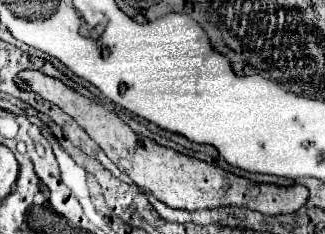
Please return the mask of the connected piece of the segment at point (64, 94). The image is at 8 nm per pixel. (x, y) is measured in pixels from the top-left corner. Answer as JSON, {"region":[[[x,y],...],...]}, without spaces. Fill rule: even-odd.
{"region":[[[23,70],[23,72],[19,74],[19,78],[21,78],[21,82],[27,82],[27,86],[29,86],[33,92],[37,92],[43,100],[47,100],[47,102],[59,106],[63,112],[67,112],[67,114],[101,146],[101,150],[115,162],[115,166],[117,166],[121,172],[125,172],[139,188],[149,190],[157,200],[167,202],[167,204],[173,206],[173,208],[193,206],[193,208],[181,208],[181,210],[199,210],[199,208],[195,208],[195,206],[215,206],[215,208],[219,208],[219,206],[243,206],[243,208],[247,208],[247,206],[261,206],[261,210],[257,210],[257,212],[263,212],[263,214],[293,214],[293,212],[297,212],[297,210],[307,202],[307,198],[309,198],[307,188],[301,186],[301,184],[295,184],[295,186],[289,186],[289,188],[281,188],[281,186],[273,186],[273,184],[255,184],[255,182],[251,182],[251,180],[247,180],[247,178],[229,174],[229,172],[225,172],[225,170],[221,170],[221,168],[217,168],[217,166],[213,166],[213,164],[205,164],[205,162],[199,162],[197,158],[191,158],[191,156],[179,154],[179,152],[175,152],[175,150],[171,150],[171,148],[159,146],[157,142],[153,142],[153,140],[149,140],[149,138],[145,138],[145,136],[141,136],[141,134],[137,134],[137,132],[133,132],[115,112],[111,112],[109,108],[97,104],[95,100],[85,98],[83,94],[79,94],[79,92],[75,92],[73,88],[65,86],[65,84],[63,84],[61,80],[57,80],[57,78],[45,76],[45,74],[35,72],[35,70]],[[205,170],[221,170],[221,172],[217,172],[217,180],[213,178],[213,180],[207,182],[207,178],[203,178],[203,172],[205,172]]]}

